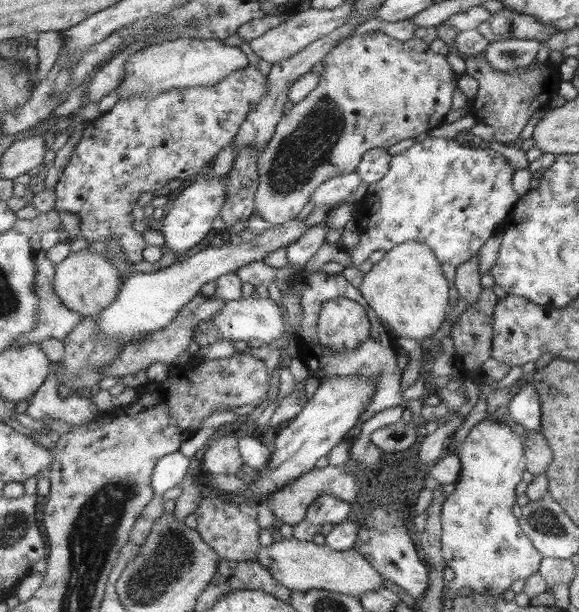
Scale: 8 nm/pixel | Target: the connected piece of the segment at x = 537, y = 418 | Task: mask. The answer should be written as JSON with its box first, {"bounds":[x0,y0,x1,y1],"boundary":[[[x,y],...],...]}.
{"bounds":[509,380,541,431],"boundary":[[[527,380],[509,404],[509,413],[513,421],[526,430],[541,431],[541,402],[539,400],[535,387]]]}

